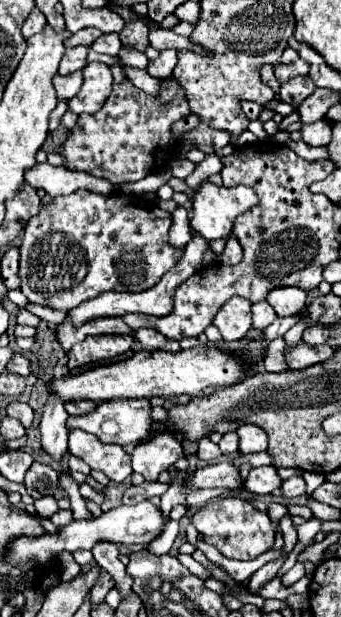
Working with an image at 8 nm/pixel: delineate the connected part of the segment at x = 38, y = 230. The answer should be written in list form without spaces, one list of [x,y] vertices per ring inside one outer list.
[[[75,190],[73,194],[57,196],[49,204],[41,206],[39,214],[33,216],[23,230],[23,242],[19,248],[21,292],[33,304],[69,312],[77,308],[81,302],[97,298],[103,292],[149,290],[183,256],[183,250],[173,248],[169,244],[169,228],[171,228],[171,214],[145,198],[133,198],[125,194],[101,196],[89,190]]]

